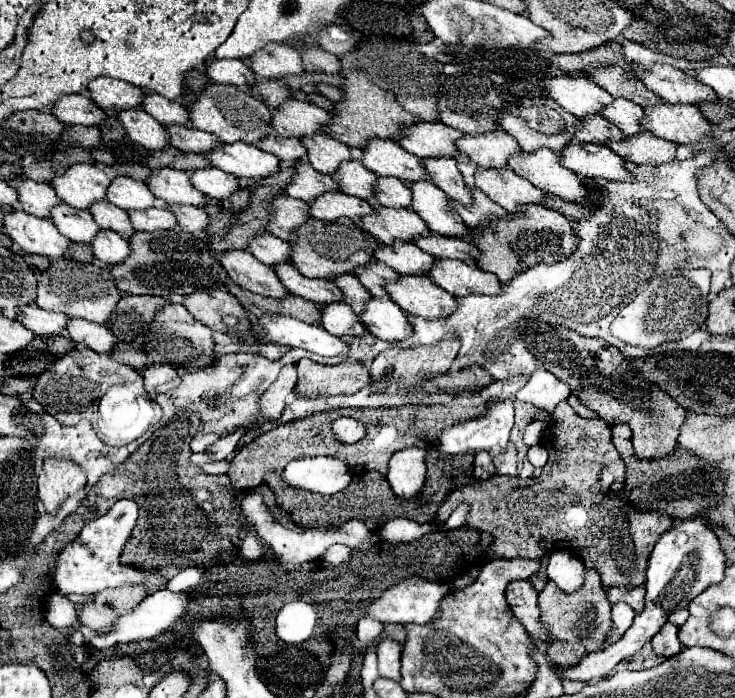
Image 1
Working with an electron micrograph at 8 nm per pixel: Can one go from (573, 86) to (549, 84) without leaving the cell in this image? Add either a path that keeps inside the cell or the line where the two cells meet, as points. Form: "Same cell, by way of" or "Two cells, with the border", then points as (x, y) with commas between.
Same cell, by way of (561, 85)

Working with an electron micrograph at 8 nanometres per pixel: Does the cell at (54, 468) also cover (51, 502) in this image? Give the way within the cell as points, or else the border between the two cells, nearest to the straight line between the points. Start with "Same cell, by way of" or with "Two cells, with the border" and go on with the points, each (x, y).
Same cell, by way of (48, 485)

